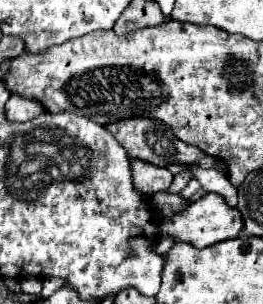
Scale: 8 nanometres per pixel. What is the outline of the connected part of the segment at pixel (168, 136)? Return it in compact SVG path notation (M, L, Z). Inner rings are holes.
M135 116L135 118L129 118L129 120L117 120L113 124L107 124L107 128L121 142L121 146L127 150L127 154L131 158L147 160L147 162L157 164L157 166L165 166L165 164L197 164L197 166L203 166L203 168L221 170L225 176L229 176L229 170L215 156L209 156L209 154L201 152L197 146L189 146L189 144L177 140L173 130L167 124L161 124L159 120L145 118L145 116Z

